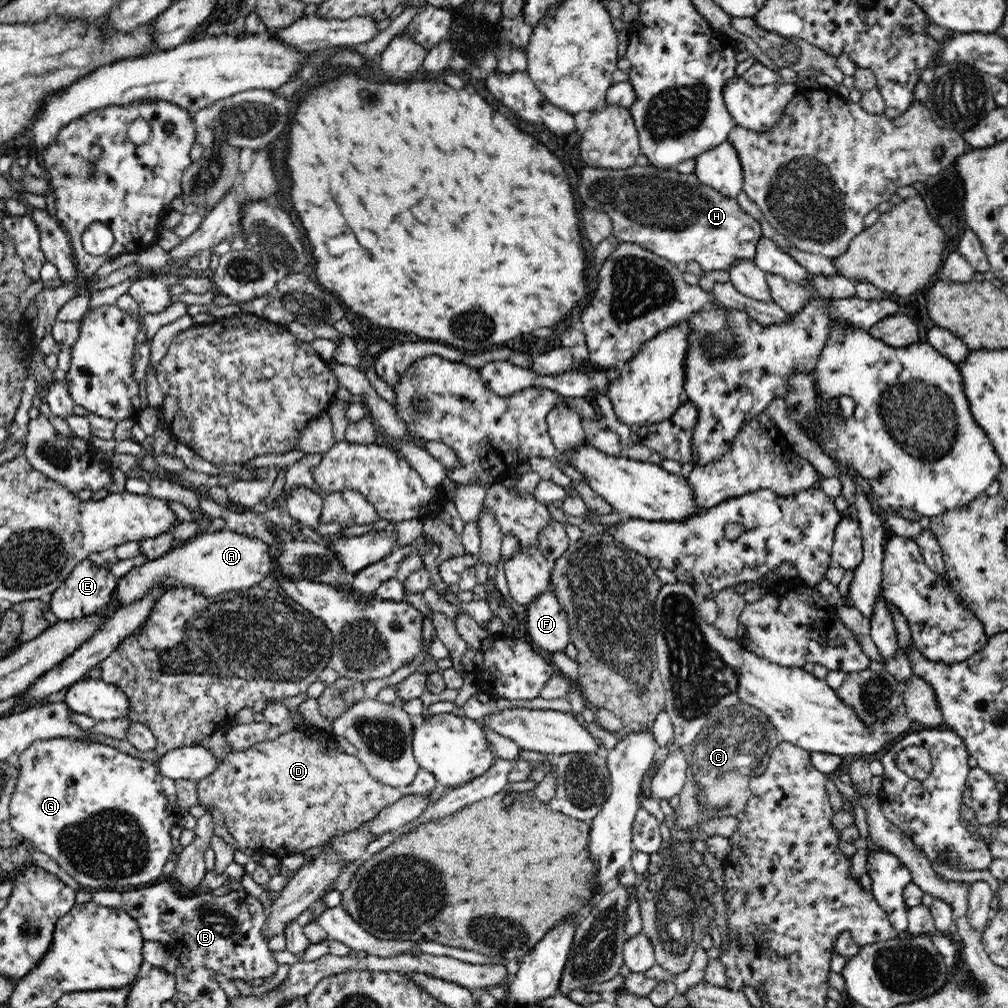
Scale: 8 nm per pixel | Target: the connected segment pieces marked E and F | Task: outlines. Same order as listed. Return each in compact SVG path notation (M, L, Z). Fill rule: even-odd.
M86 558L74 566L66 580L60 582L60 586L52 592L48 602L49 608L60 621L73 620L86 614L99 612L108 604L108 598L116 588L116 580L117 578L109 570Z
M551 587L525 605L526 639L544 654L564 651L570 643L567 614Z

